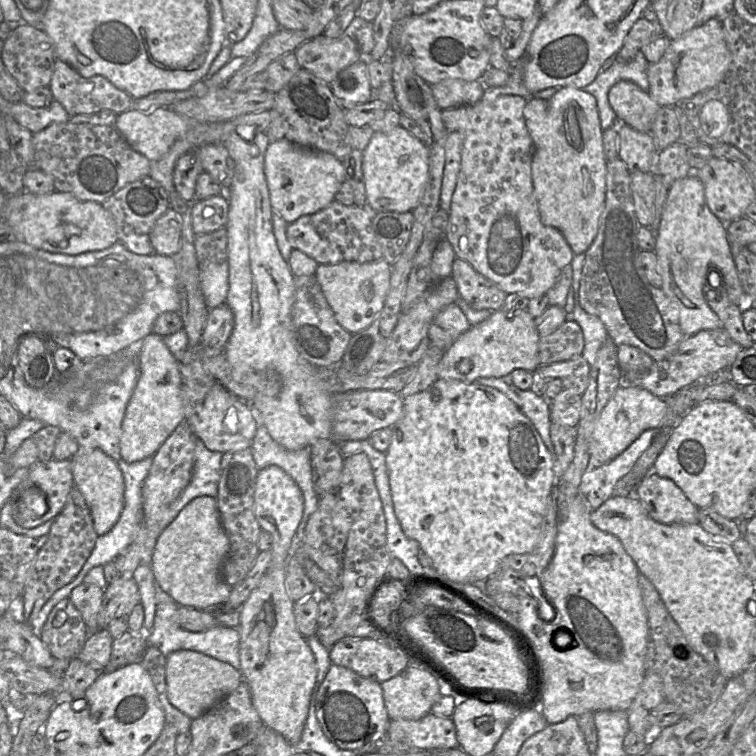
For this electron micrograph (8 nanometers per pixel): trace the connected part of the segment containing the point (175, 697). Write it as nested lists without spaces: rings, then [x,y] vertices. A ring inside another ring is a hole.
[[[179,650],[166,656],[165,681],[169,703],[193,720],[233,692],[242,682],[242,674],[229,663],[200,652]]]

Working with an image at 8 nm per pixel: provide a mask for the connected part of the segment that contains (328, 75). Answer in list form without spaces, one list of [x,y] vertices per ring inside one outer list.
[[[323,33],[298,46],[294,54],[301,68],[330,84],[340,71],[362,59],[351,33],[336,39]]]

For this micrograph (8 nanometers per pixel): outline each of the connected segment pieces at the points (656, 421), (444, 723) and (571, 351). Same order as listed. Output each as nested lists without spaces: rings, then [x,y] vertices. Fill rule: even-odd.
[[[622,384],[604,407],[589,440],[589,455],[600,462],[608,462],[621,454],[645,430],[661,430],[669,411],[667,401],[648,390]]]
[[[431,712],[419,720],[390,719],[386,737],[390,739],[392,743],[405,743],[410,748],[432,752],[444,751],[459,746],[452,719],[440,718]]]
[[[568,319],[555,331],[541,336],[538,345],[539,364],[568,361],[582,355],[584,336],[575,320]]]

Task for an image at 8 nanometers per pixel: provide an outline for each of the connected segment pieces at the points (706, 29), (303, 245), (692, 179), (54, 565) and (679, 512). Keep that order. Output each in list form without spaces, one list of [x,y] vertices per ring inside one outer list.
[[[713,18],[701,26],[695,26],[677,39],[671,40],[664,55],[656,63],[649,63],[647,77],[649,81],[649,95],[661,107],[675,106],[679,101],[688,99],[697,93],[716,86],[725,77],[732,57],[727,47],[722,19]]]
[[[334,200],[322,210],[301,216],[288,224],[286,235],[293,249],[301,250],[318,264],[369,263],[383,258],[370,216],[355,204],[346,206]]]
[[[694,172],[670,185],[656,232],[654,252],[657,272],[662,278],[661,289],[677,307],[680,328],[686,337],[702,330],[724,329],[723,322],[711,309],[704,295],[704,285],[710,271],[721,273],[732,303],[747,304],[747,295],[731,253],[726,226],[727,223],[719,220],[709,209],[704,186]]]
[[[73,487],[66,502],[47,533],[47,540],[38,550],[27,573],[21,595],[24,608],[24,621],[30,622],[44,603],[60,588],[72,581],[90,556],[97,539],[91,512],[80,491]]]
[[[654,472],[645,476],[635,489],[648,515],[663,524],[698,524],[696,507],[671,479]]]

